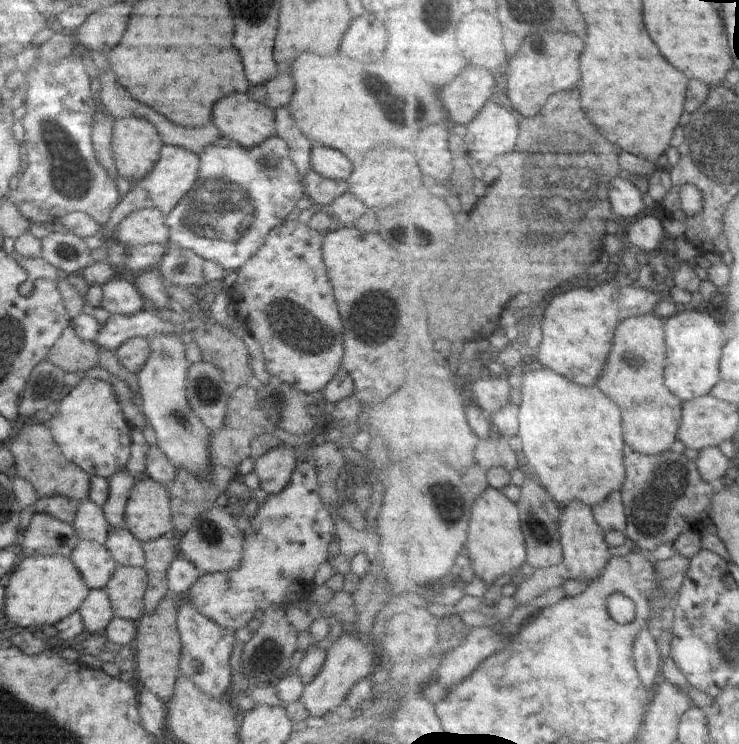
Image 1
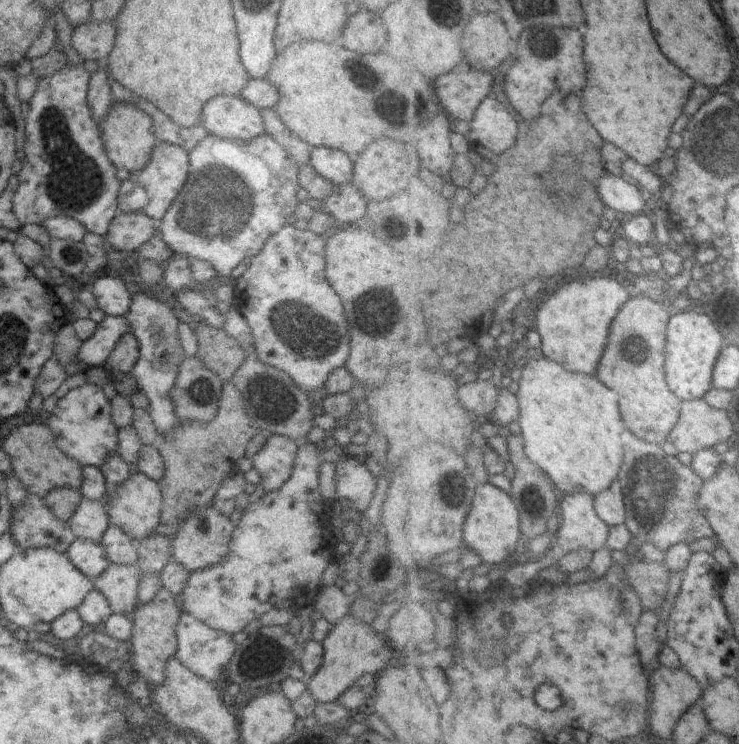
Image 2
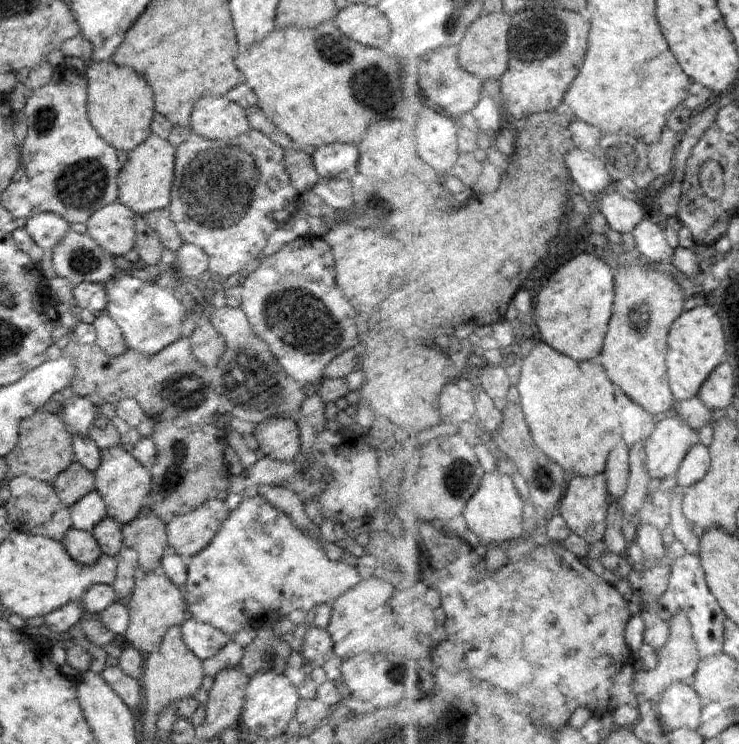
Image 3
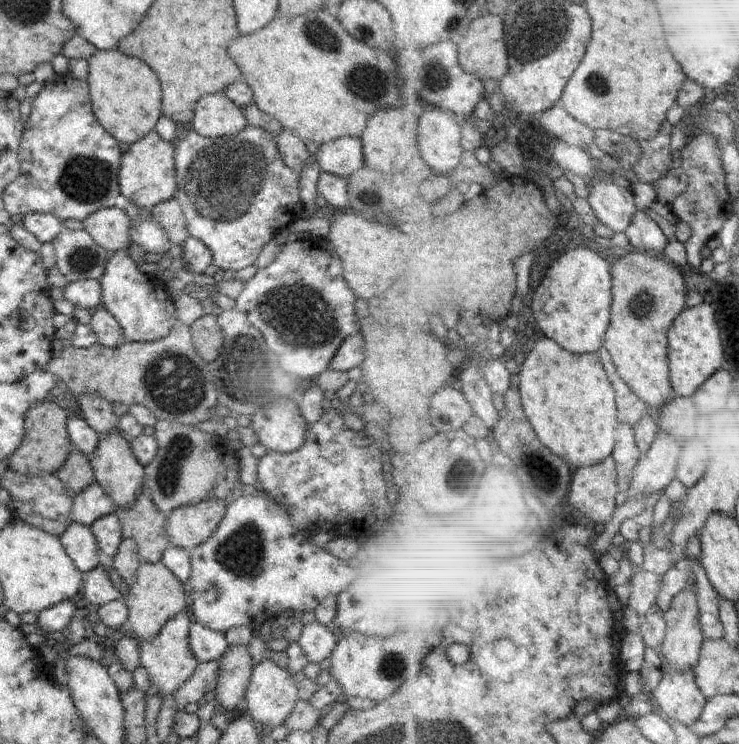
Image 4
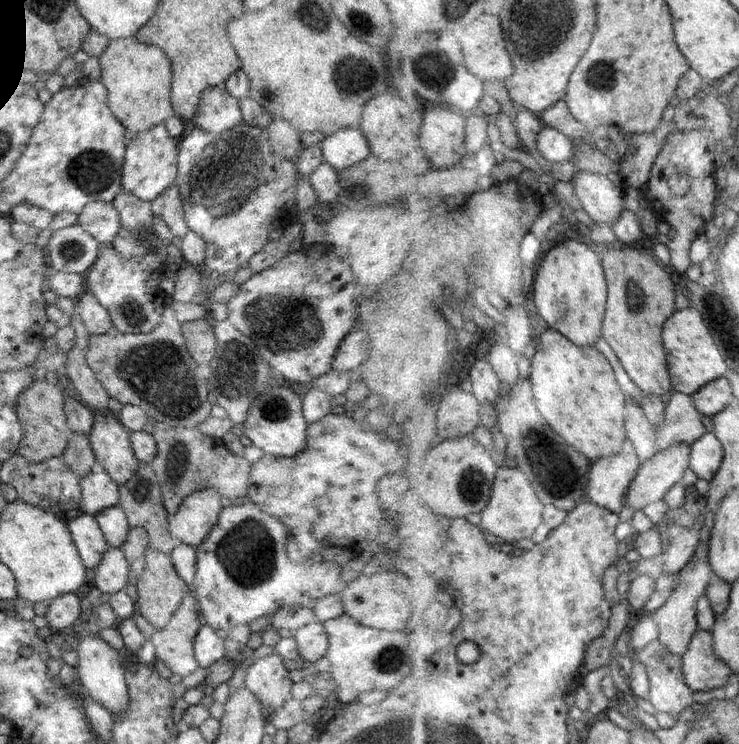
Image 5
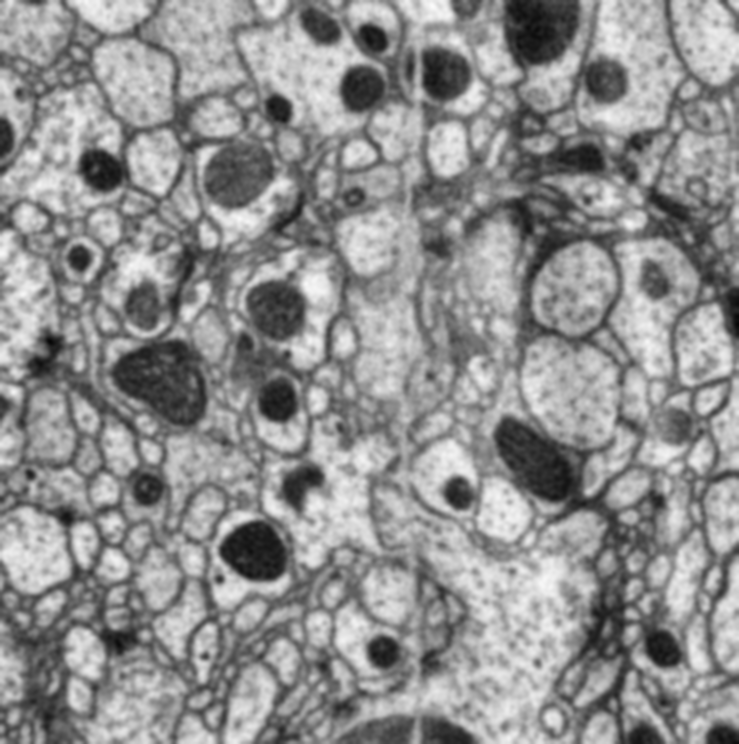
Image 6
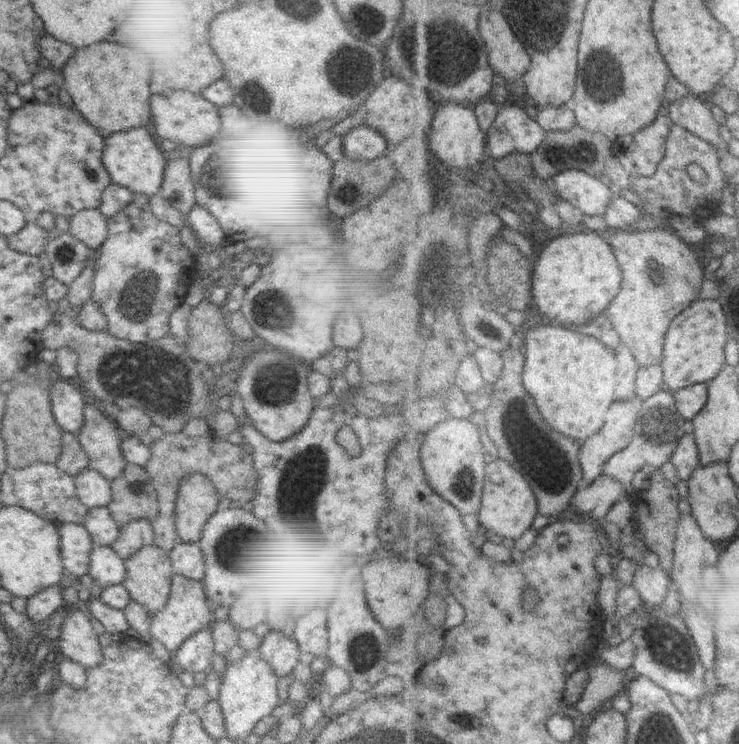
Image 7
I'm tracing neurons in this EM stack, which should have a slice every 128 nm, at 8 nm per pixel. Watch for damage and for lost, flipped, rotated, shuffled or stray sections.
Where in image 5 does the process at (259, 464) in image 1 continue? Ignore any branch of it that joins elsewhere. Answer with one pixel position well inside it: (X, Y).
(275, 425)

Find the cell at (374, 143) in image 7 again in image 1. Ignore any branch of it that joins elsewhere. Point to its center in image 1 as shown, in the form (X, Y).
(331, 163)

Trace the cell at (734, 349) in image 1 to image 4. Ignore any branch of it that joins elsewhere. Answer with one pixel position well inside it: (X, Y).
(714, 399)

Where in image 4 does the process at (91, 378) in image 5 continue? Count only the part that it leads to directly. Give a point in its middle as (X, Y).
(98, 412)

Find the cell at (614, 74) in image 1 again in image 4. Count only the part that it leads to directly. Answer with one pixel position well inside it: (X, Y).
(630, 81)

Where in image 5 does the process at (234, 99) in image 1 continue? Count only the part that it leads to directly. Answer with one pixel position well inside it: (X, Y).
(216, 110)

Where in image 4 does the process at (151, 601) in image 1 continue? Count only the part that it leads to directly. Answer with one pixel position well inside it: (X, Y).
(144, 524)

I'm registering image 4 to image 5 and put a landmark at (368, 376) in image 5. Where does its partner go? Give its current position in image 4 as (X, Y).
(366, 371)

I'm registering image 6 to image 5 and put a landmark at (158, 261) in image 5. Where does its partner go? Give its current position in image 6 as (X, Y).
(168, 259)

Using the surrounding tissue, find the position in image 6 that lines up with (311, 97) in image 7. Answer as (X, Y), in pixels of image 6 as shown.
(320, 107)

